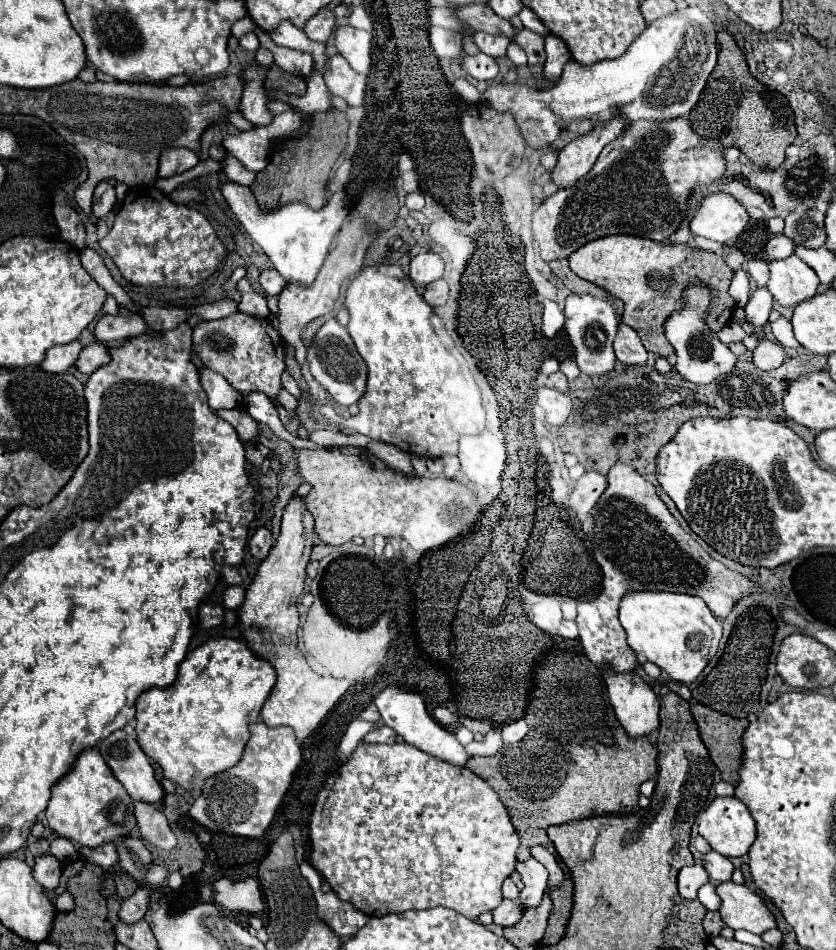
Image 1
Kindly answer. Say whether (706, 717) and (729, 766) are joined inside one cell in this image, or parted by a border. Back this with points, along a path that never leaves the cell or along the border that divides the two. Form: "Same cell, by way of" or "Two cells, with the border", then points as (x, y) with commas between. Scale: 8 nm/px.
Same cell, by way of (712, 742)

